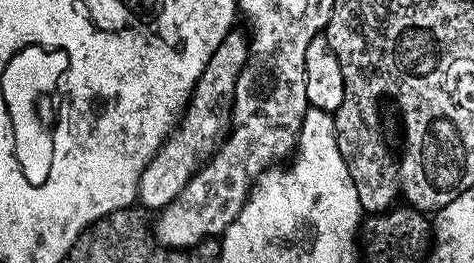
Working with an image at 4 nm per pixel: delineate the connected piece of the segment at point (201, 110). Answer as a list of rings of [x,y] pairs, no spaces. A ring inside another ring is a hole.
[[[234,28],[224,36],[220,48],[212,52],[212,60],[204,64],[204,72],[200,72],[200,80],[196,80],[190,100],[186,103],[177,126],[166,137],[165,144],[158,149],[156,156],[152,156],[152,160],[146,165],[138,181],[137,201],[143,202],[141,205],[147,211],[148,209],[151,212],[163,210],[174,200],[184,188],[184,184],[192,180],[192,176],[200,169],[202,163],[225,139],[230,128],[230,101],[236,88],[238,74],[244,68],[249,54],[247,35],[243,31],[241,34],[238,28]]]

